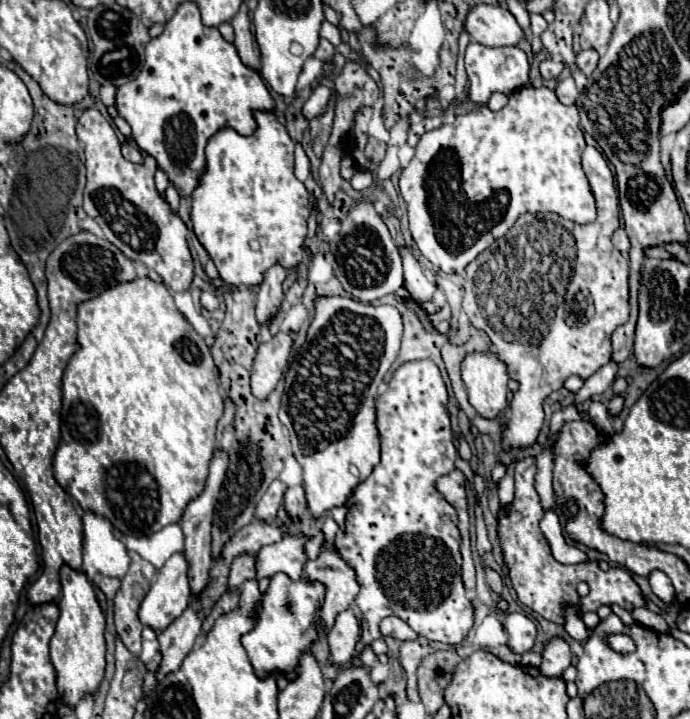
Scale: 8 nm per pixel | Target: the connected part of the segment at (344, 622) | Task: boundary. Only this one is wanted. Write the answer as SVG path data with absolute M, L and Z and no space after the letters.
M344 610L338 614L334 628L328 632L328 662L336 668L348 664L354 654L354 646L360 638L360 624L352 610Z

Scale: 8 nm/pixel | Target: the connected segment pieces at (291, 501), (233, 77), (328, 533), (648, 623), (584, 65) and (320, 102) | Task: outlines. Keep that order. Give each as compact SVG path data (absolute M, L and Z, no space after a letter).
M294 486L294 488L286 490L286 494L284 494L284 508L286 508L286 514L290 516L290 520L294 524L298 524L302 512L306 508L306 498L304 498L302 486Z
M182 2L182 4L178 6L176 14L166 22L164 32L162 32L158 38L152 38L152 40L146 44L146 62L144 62L144 68L142 68L140 76L138 76L136 80L126 82L124 86L118 88L116 108L118 108L118 114L130 124L130 128L132 128L132 140L138 144L138 148L140 148L142 152L150 154L150 156L158 162L158 168L160 168L160 170L168 176L168 180L174 184L174 188L178 190L178 194L180 194L182 198L188 198L188 200L190 200L192 192L194 192L196 186L198 186L198 178L204 176L204 172L206 172L206 144L208 144L208 140L210 140L218 130L222 130L222 128L232 128L232 130L236 130L240 136L250 136L250 134L254 134L254 130L258 128L256 118L254 118L254 112L258 112L258 110L260 110L260 112L276 112L276 102L274 102L274 98L270 96L268 88L264 86L264 80L260 78L260 74L258 74L256 70L252 70L252 68L248 68L248 66L242 64L242 60L238 58L238 52L236 52L234 44L226 42L226 40L222 38L222 34L218 32L218 28L208 28L208 26L202 24L202 20L200 20L200 10L198 10L196 2Z
M328 516L324 520L322 532L324 532L324 548L332 550L334 548L334 538L336 538L336 532L338 532L338 524L332 520L332 516Z
M642 606L642 608L634 608L634 610L632 610L632 618L634 618L638 624L642 624L642 626L654 630L654 632L668 632L668 626L666 626L664 618L662 618L660 614L650 612L650 610L644 608L644 606Z
M582 50L576 54L576 66L586 74L590 76L592 70L598 66L598 52L596 50Z
M318 84L318 86L314 88L312 96L306 100L306 104L304 104L304 108L302 108L304 118L306 118L306 120L312 120L312 118L316 118L316 116L326 114L328 102L330 102L332 94L334 94L332 88L328 88L328 86L324 86L324 84Z

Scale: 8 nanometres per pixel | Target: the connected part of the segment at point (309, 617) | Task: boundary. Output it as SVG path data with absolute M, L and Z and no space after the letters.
M276 574L270 580L268 592L262 596L262 610L252 632L242 636L242 646L246 648L252 666L260 678L266 678L270 670L278 670L288 678L294 678L294 668L304 650L316 638L316 622L320 604L324 598L324 586L318 582L290 582L286 574Z

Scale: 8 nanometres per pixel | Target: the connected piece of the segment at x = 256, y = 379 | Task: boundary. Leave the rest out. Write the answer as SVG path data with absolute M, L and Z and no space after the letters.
M280 332L274 338L266 338L266 342L262 342L254 360L254 374L250 382L252 394L256 398L266 398L276 388L290 354L292 354L290 334Z

